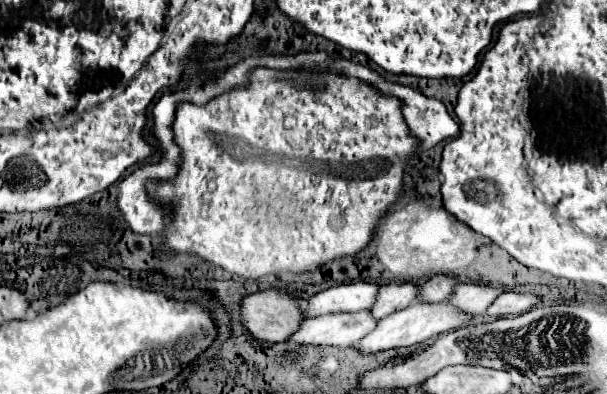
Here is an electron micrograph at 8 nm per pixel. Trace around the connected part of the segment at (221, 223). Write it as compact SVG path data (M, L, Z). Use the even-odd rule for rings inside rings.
M266 68L250 74L250 86L244 92L234 88L206 106L180 104L174 120L176 142L182 148L180 172L168 182L148 182L150 194L176 208L174 222L163 233L164 247L171 252L196 254L252 280L282 270L312 272L328 260L354 256L370 242L378 218L396 202L404 166L416 148L416 140L400 118L400 106L396 98L378 94L356 78L334 72ZM176 182L184 188L172 188Z

